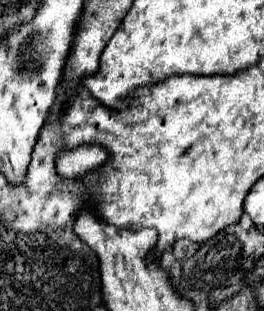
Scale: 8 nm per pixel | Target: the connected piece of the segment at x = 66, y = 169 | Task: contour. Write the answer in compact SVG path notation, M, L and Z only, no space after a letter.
M79 146L75 150L67 150L57 158L57 172L61 176L83 176L89 170L101 166L107 158L107 152L101 146Z

